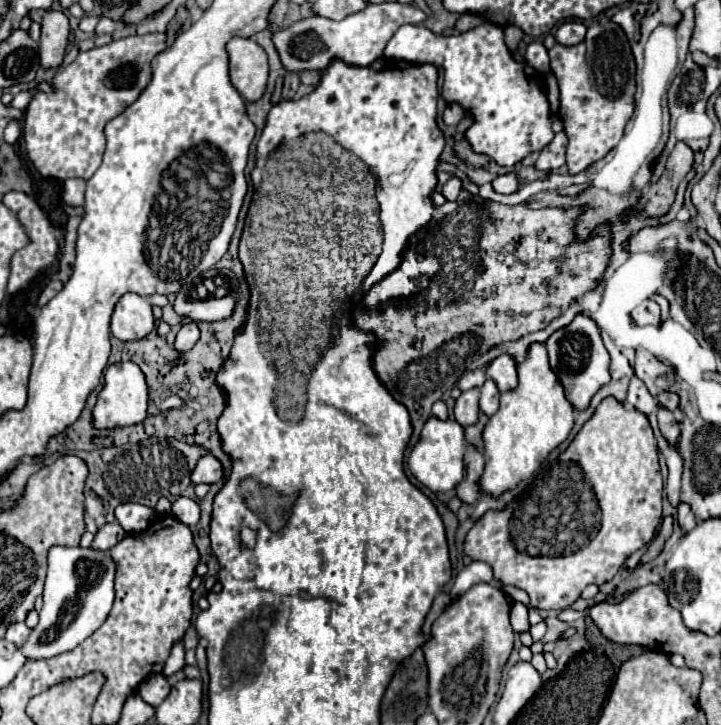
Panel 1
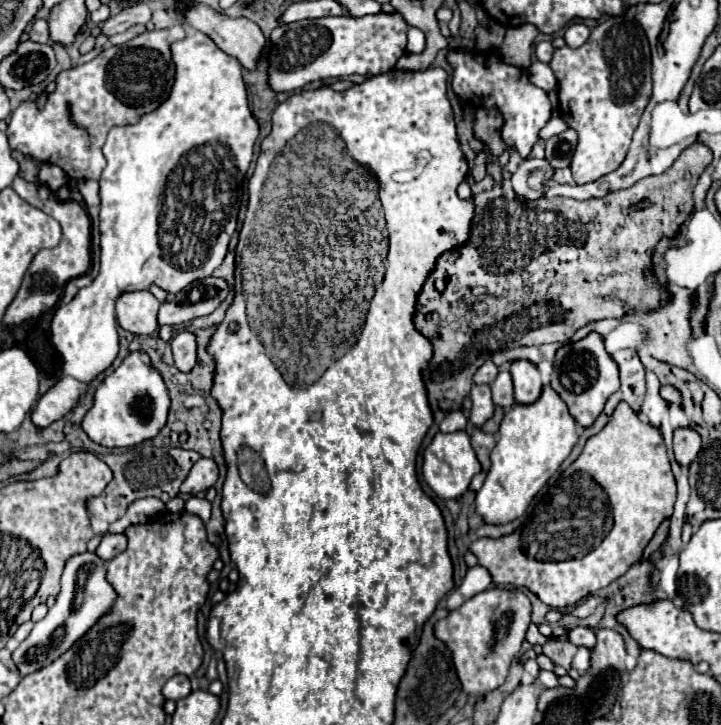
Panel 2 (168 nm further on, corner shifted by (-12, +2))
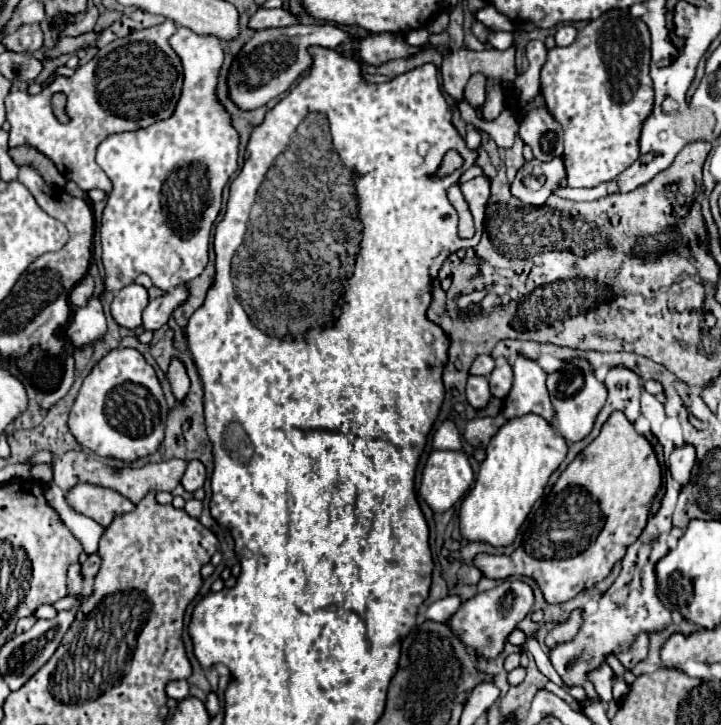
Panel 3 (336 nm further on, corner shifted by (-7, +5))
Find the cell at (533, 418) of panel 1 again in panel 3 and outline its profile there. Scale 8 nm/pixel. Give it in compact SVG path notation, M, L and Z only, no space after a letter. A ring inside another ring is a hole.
M525 414L519 418L507 420L499 428L499 432L491 438L491 442L487 446L487 458L481 464L475 486L463 498L463 504L459 510L461 534L467 540L483 540L483 542L489 542L493 546L509 546L515 540L515 534L517 534L519 526L523 524L523 520L527 518L531 506L543 494L549 476L563 462L565 454L567 454L567 440L563 436L559 436L557 430L553 428L553 424L547 422L543 416Z

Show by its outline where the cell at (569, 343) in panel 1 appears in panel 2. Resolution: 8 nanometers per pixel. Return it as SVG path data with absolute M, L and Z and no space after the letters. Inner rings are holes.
M588 333L578 343L566 343L556 353L554 361L554 379L550 379L552 389L562 397L562 401L568 405L570 415L574 421L582 427L592 427L596 417L602 413L606 399L618 391L620 379L618 379L618 365L614 359L606 353L604 341L598 333Z

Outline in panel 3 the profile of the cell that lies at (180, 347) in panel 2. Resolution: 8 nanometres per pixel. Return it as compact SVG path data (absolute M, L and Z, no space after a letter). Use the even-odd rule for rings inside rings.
M177 356L171 358L169 362L169 370L167 370L167 380L171 384L171 390L175 394L177 400L185 398L187 390L189 390L189 376L187 376L187 368L183 364L183 360L179 360Z

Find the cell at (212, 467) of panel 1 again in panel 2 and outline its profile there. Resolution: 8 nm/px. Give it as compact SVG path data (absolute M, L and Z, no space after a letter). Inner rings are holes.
M200 459L194 463L194 467L190 469L186 481L180 487L180 493L190 493L196 495L200 491L210 489L218 479L218 467L212 459Z

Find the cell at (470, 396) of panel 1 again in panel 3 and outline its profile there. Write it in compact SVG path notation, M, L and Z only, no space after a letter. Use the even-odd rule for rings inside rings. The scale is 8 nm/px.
M469 376L467 380L467 400L475 410L481 410L489 404L489 382L485 376Z

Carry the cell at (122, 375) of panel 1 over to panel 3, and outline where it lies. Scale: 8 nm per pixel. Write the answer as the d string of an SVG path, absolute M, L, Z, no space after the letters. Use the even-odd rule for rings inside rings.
M133 348L111 350L83 380L69 414L69 430L77 442L99 456L133 462L157 450L163 440L167 402L157 374Z

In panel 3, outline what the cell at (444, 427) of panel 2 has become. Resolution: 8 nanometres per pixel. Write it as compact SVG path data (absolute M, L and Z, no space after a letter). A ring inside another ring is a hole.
M443 420L433 436L433 448L437 450L461 450L461 436L451 420Z

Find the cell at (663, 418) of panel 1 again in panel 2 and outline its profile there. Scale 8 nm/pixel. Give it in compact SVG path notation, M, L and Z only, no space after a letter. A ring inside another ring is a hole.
M676 429L674 431L674 457L682 469L688 469L702 449L700 435L694 429Z

